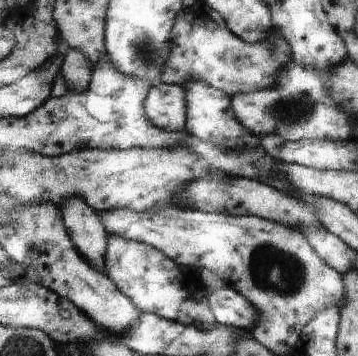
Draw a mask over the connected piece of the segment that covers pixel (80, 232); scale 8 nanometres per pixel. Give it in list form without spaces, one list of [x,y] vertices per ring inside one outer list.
[[[80,199],[66,200],[59,208],[74,245],[94,269],[104,271],[109,234],[100,214]]]

